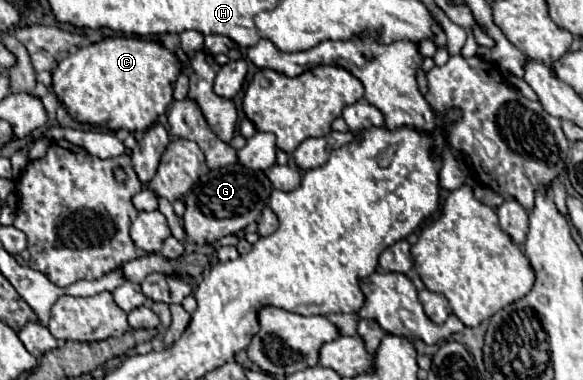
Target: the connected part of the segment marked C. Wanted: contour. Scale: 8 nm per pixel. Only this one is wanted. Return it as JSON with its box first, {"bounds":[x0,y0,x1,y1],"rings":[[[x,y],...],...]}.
{"bounds":[52,38,182,132],"rings":[[[108,38],[78,52],[70,54],[66,60],[58,64],[52,72],[52,90],[58,100],[66,106],[68,114],[82,124],[102,126],[112,132],[124,128],[130,132],[148,130],[152,124],[158,122],[158,116],[166,112],[166,106],[172,102],[174,82],[182,70],[180,60],[174,52],[166,50],[162,44],[154,40],[140,40],[140,38]]]}

